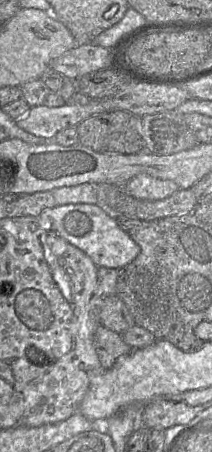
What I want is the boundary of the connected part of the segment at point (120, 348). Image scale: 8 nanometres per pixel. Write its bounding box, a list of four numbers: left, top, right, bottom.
[93,325,132,369]

